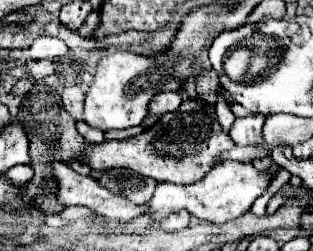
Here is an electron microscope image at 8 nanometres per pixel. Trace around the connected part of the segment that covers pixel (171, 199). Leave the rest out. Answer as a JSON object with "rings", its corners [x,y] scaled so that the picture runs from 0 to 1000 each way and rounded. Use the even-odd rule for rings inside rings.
{"rings":[[[712,637],[687,677],[674,677],[674,693],[661,693],[661,709],[649,709],[649,725],[623,725],[604,741],[565,741],[565,733],[540,733],[540,725],[514,725],[476,805],[482,821],[482,853],[470,853],[470,869],[444,869],[444,884],[367,884],[329,861],[310,861],[297,884],[310,892],[310,908],[323,924],[412,924],[412,932],[450,932],[463,908],[476,908],[482,892],[508,892],[540,845],[559,837],[597,837],[604,853],[629,861],[636,876],[655,884],[681,884],[681,892],[712,892],[725,876],[751,876],[764,861],[776,861],[783,845],[796,845],[802,813],[853,765],[866,717],[879,709],[872,685],[834,685],[821,669],[808,669],[808,653],[783,653],[783,645],[744,645],[744,637]]]}

